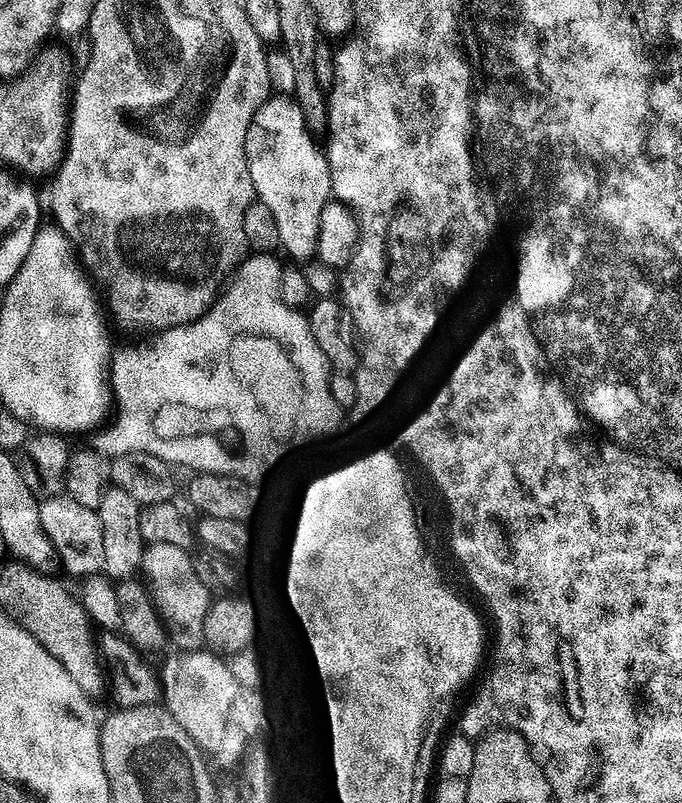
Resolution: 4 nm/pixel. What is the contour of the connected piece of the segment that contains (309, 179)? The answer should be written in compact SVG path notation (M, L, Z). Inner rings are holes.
M269 95L262 106L252 115L250 126L246 130L244 149L246 150L246 166L250 170L250 182L256 191L255 199L265 204L274 214L274 222L278 226L280 248L292 262L308 262L316 256L318 242L318 218L320 205L332 196L332 179L328 169L327 155L312 144L313 137L304 126L304 117L291 95Z

